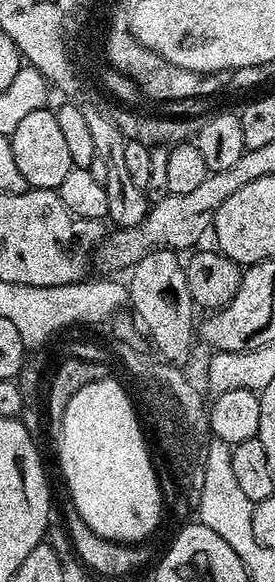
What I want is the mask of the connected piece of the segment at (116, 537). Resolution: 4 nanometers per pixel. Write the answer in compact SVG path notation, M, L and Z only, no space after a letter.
M114 376L89 382L77 395L69 399L59 429L59 465L67 480L69 499L77 507L81 519L93 527L97 535L110 541L143 543L159 525L159 516L165 513L165 502L159 488L159 479L151 455L147 452L147 440L143 437L143 426L133 404L133 397L115 382Z

